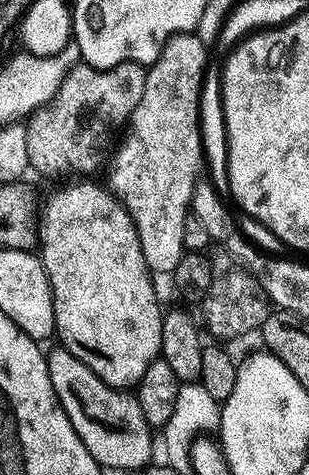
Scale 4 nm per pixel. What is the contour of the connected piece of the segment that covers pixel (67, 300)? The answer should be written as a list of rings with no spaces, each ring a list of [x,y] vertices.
[[[71,182],[68,188],[53,193],[39,217],[38,247],[43,248],[43,268],[51,283],[55,336],[58,343],[67,348],[73,358],[81,358],[97,378],[114,388],[131,390],[151,363],[160,359],[164,309],[159,308],[159,296],[151,281],[153,273],[145,262],[133,218],[110,187],[87,183],[91,182]]]

